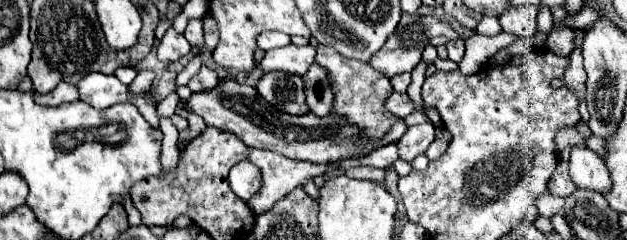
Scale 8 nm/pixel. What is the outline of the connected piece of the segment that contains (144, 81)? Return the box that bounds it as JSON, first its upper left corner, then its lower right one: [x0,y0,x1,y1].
[129,70,153,92]

